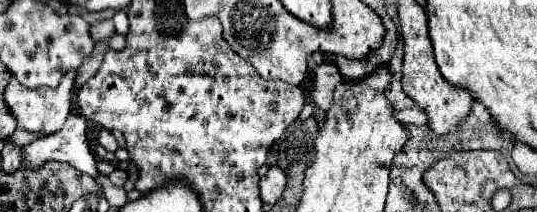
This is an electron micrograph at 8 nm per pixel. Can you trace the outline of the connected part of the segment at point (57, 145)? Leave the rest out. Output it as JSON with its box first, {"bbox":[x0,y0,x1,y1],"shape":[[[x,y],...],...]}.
{"bbox":[21,114,95,178],"shape":[[[69,114],[65,126],[49,136],[41,136],[23,148],[21,168],[41,168],[47,162],[65,162],[95,178],[95,156],[89,148],[85,118]]]}

